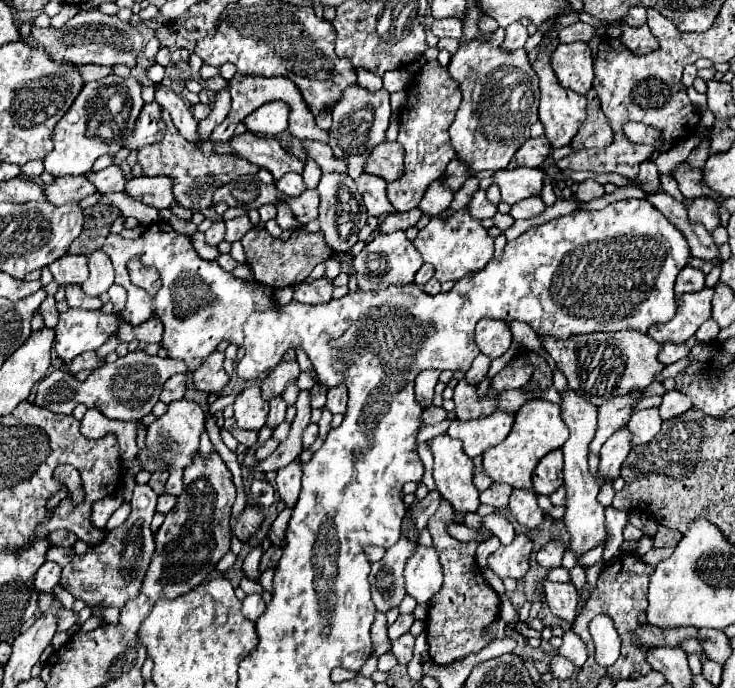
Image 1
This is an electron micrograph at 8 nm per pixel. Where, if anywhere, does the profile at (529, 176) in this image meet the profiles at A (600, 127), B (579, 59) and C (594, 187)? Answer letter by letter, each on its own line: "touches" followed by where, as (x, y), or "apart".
A: apart
B: apart
C: apart

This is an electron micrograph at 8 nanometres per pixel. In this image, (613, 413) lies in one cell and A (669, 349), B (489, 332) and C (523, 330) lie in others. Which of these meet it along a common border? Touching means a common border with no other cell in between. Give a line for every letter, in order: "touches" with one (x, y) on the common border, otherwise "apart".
A: apart
B: apart
C: apart

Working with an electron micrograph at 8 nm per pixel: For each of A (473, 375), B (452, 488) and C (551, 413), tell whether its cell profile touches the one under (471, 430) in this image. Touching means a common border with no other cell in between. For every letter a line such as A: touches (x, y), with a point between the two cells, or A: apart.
A: apart
B: touches (461, 445)
C: touches (504, 438)

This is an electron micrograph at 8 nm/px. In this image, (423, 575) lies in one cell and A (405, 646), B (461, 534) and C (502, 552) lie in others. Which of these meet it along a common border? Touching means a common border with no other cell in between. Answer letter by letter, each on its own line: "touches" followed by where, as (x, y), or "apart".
A: apart
B: apart
C: apart

